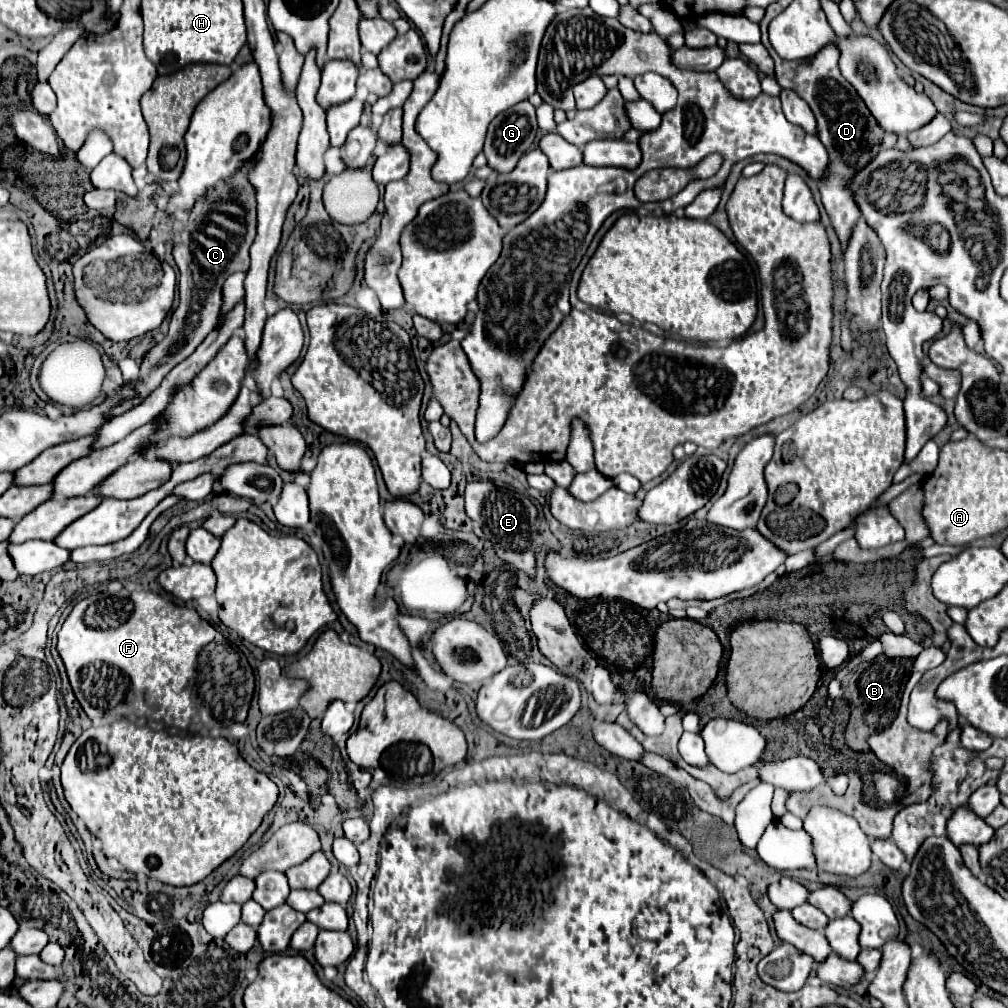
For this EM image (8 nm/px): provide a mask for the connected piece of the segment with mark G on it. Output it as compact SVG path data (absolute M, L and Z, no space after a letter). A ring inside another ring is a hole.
M523 100L515 106L511 106L509 110L497 114L491 120L487 138L485 138L483 152L487 156L487 164L497 172L511 172L515 168L515 164L519 162L519 158L533 146L535 134L537 134L537 116L535 116L535 108L529 100Z

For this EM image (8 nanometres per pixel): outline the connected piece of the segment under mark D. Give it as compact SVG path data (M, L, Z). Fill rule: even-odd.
M773 2L761 24L761 44L767 48L767 52L771 54L771 58L775 60L775 76L777 82L781 84L781 88L791 88L795 90L813 110L815 118L817 118L817 126L819 126L819 140L823 142L823 146L829 152L831 158L831 166L827 170L827 178L819 184L821 190L821 198L823 198L823 206L831 218L831 224L837 232L837 238L841 242L841 250L845 252L849 246L849 238L851 238L851 230L859 220L859 208L855 206L851 192L847 190L849 178L855 174L855 170L861 170L879 150L879 142L883 136L883 130L879 128L879 124L875 122L875 118L871 116L871 112L867 110L867 106L861 102L857 90L841 76L839 72L839 48L835 44L827 44L825 48L821 48L815 58L809 60L783 60L779 58L779 54L773 50L773 46L769 44L767 38L767 26L769 22L779 14L779 2Z

